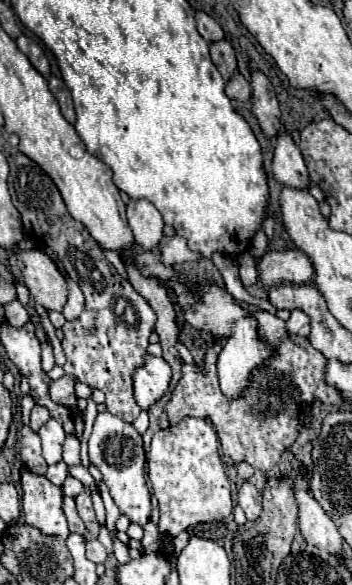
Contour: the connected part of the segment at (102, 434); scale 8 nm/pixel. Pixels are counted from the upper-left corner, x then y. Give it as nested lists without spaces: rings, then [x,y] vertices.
[[[108,411],[98,413],[92,427],[92,435],[88,439],[88,455],[90,455],[90,463],[100,469],[102,481],[106,483],[120,513],[126,515],[130,523],[144,527],[150,519],[152,507],[150,507],[150,493],[144,481],[142,435],[134,429],[132,423],[126,423]]]

